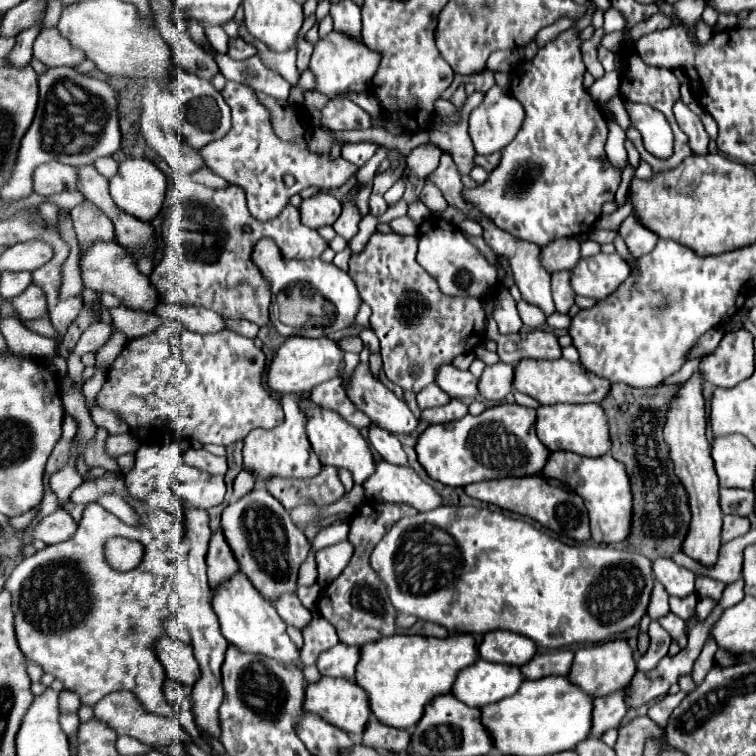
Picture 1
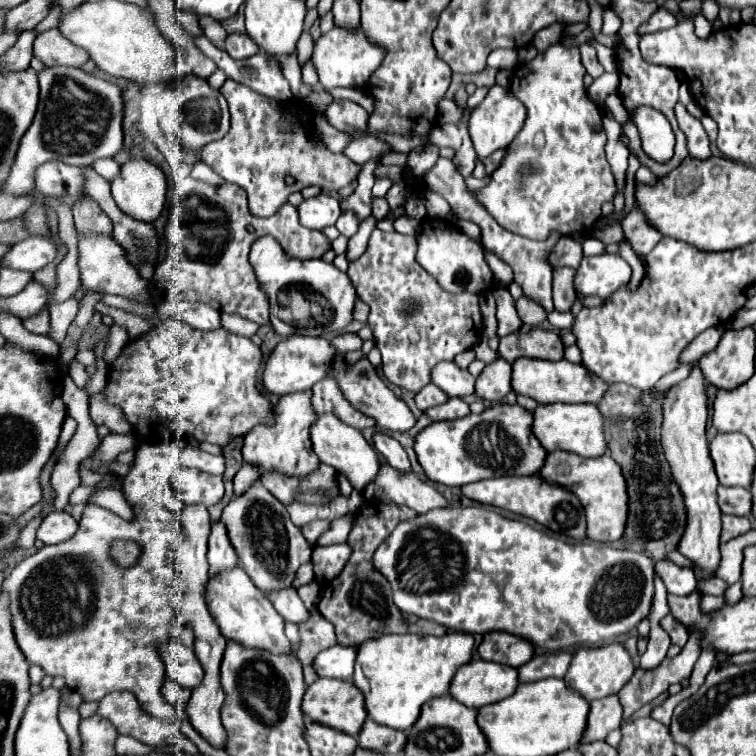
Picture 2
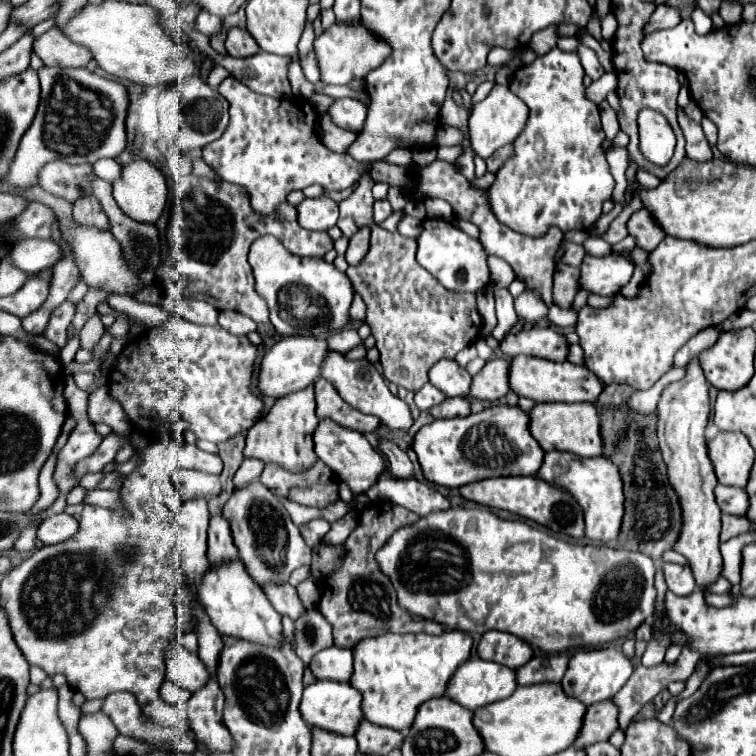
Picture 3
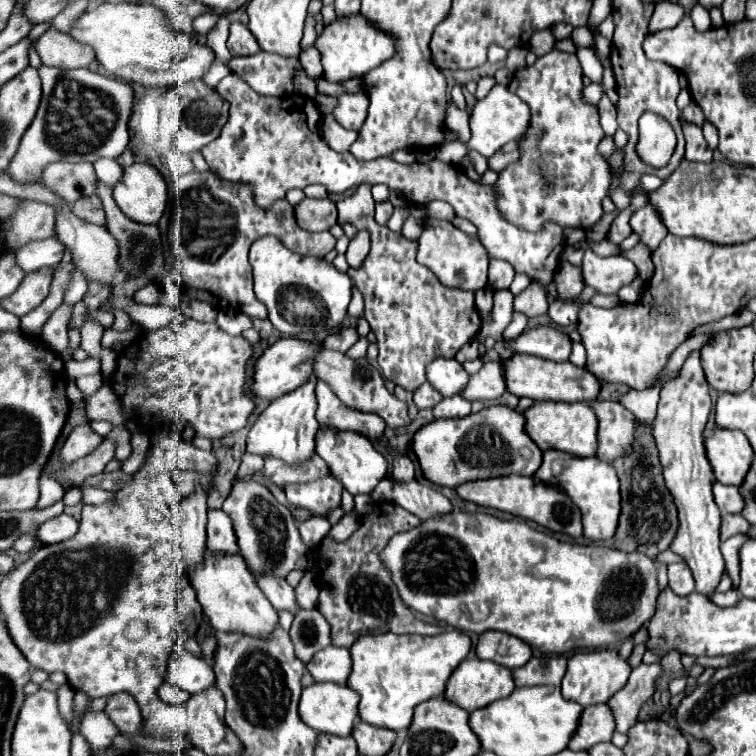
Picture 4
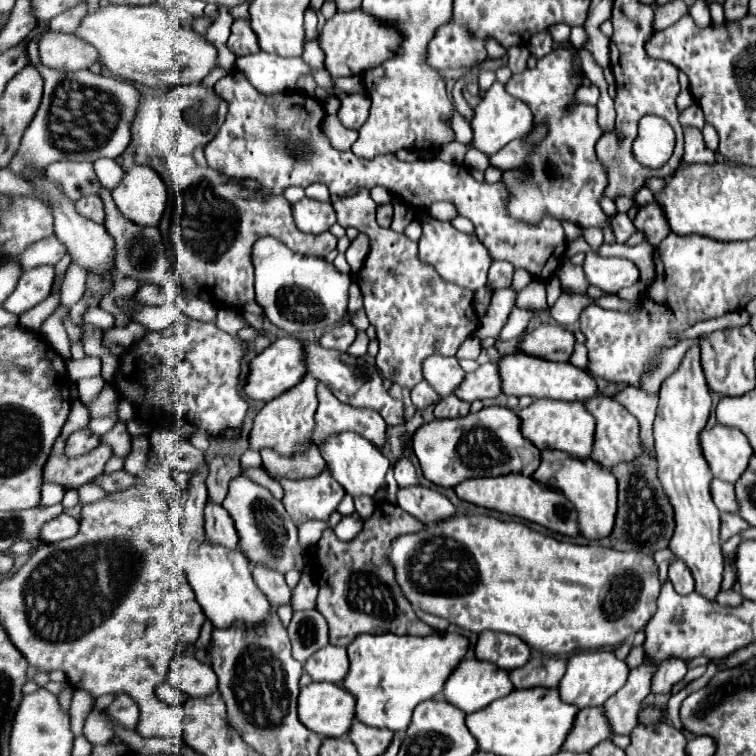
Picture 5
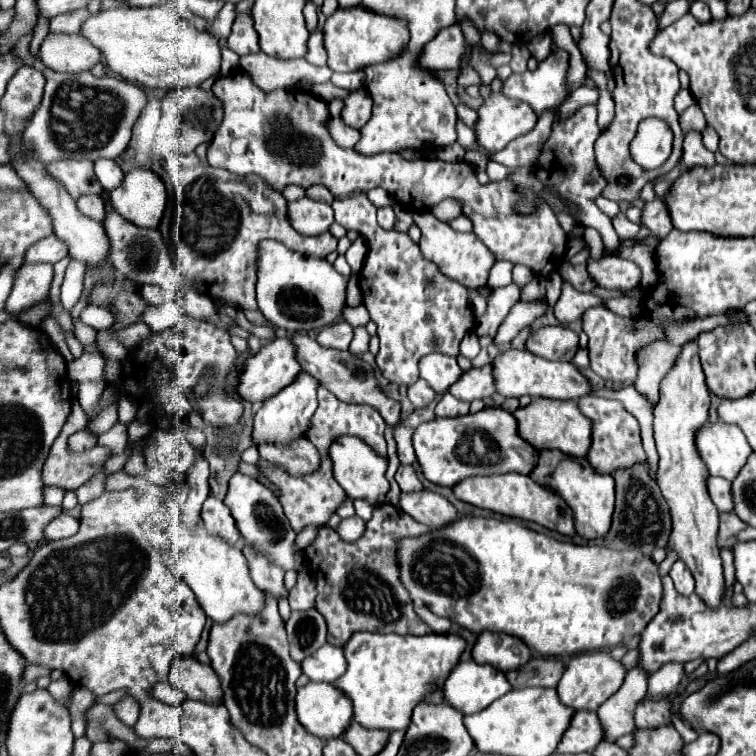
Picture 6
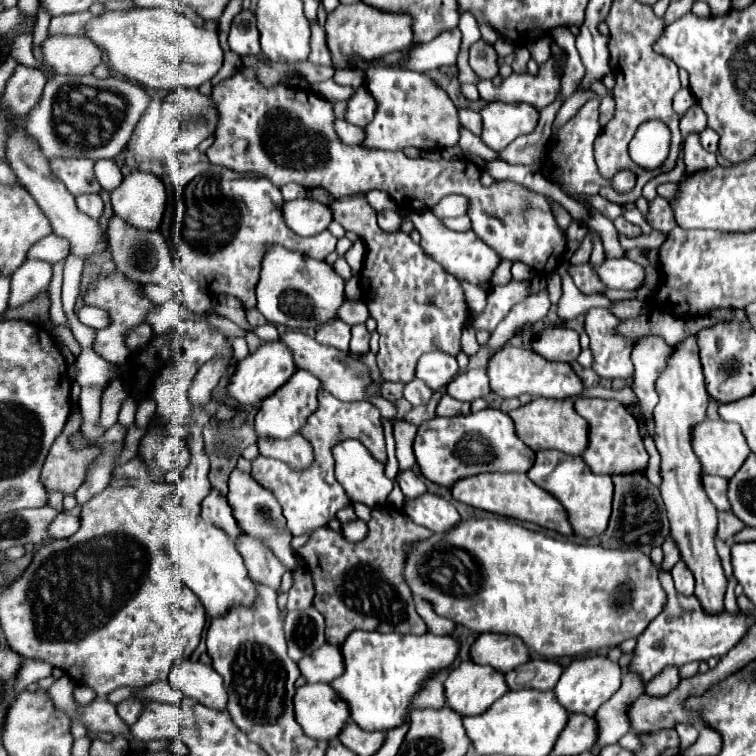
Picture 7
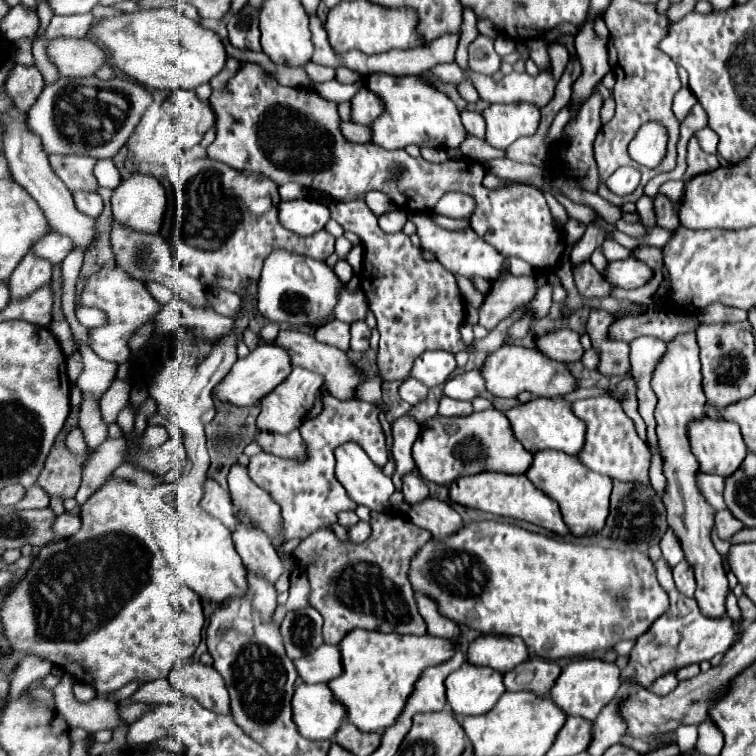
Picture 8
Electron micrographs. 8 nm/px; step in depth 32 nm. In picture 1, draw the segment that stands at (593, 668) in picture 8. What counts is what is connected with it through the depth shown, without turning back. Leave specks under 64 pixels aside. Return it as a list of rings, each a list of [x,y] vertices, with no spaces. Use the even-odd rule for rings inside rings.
[[[614,640],[608,644],[600,644],[600,646],[578,648],[572,668],[568,672],[568,680],[572,680],[572,684],[576,684],[582,692],[588,692],[592,698],[596,698],[596,696],[606,696],[608,692],[622,690],[632,680],[634,674],[636,674],[636,664],[634,664],[628,642]]]

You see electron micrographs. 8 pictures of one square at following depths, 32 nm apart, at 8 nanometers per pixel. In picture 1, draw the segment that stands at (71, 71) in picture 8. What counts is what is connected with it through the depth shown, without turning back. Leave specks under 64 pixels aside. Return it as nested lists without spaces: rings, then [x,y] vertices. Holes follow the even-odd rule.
[[[46,28],[34,40],[34,58],[38,58],[48,68],[54,66],[78,66],[86,60],[80,48],[68,44],[64,36],[60,36],[58,28]]]

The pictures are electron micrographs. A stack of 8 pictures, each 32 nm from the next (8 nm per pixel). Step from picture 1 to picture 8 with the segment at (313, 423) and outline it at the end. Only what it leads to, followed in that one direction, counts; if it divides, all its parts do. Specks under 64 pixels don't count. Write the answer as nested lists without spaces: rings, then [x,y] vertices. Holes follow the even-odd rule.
[[[344,444],[334,450],[336,456],[336,480],[346,488],[348,496],[374,512],[390,510],[390,496],[394,484],[382,474],[382,468],[368,460],[366,452],[358,444]]]

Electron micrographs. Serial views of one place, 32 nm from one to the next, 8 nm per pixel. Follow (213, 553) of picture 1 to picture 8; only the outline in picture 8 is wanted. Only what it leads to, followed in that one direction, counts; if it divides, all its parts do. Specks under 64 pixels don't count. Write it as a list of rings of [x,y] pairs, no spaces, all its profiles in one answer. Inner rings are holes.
[[[206,478],[204,482],[204,498],[202,498],[202,508],[218,518],[228,530],[234,530],[234,508],[232,502],[228,500],[228,490],[224,490],[216,480]]]

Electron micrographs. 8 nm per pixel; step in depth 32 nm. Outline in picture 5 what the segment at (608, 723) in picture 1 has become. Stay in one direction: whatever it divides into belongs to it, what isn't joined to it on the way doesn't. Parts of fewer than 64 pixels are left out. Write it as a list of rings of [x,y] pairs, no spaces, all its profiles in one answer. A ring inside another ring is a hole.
[[[584,708],[576,716],[576,728],[568,732],[562,752],[590,752],[592,746],[610,738],[610,726],[602,716],[602,708]]]

